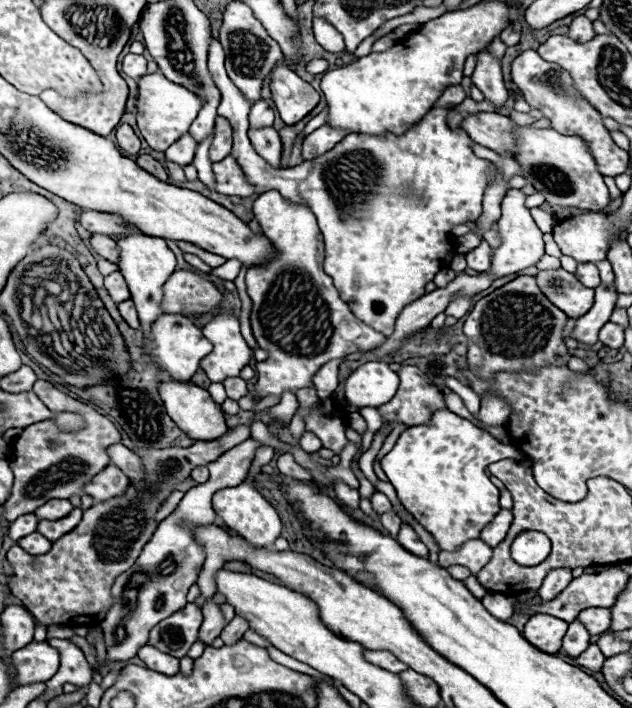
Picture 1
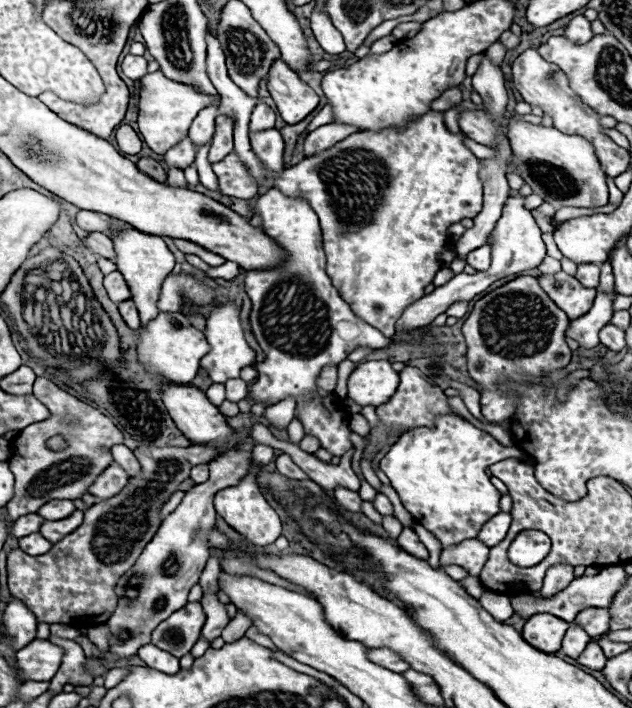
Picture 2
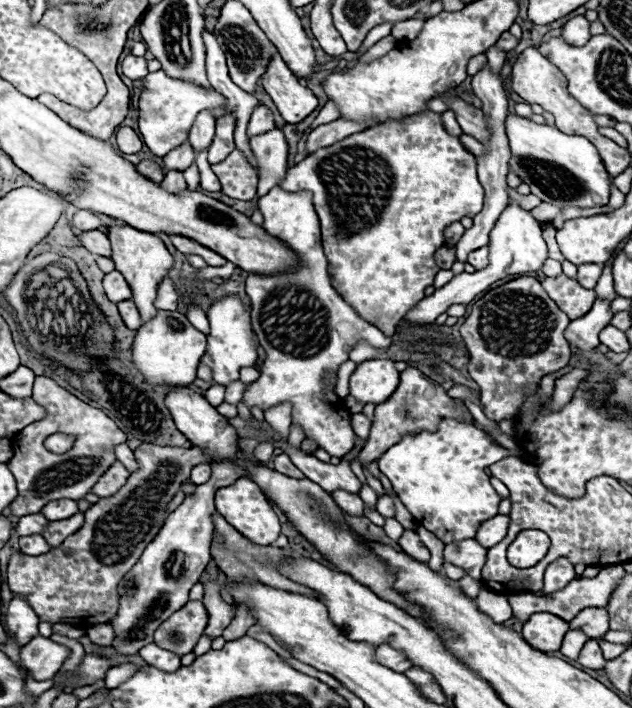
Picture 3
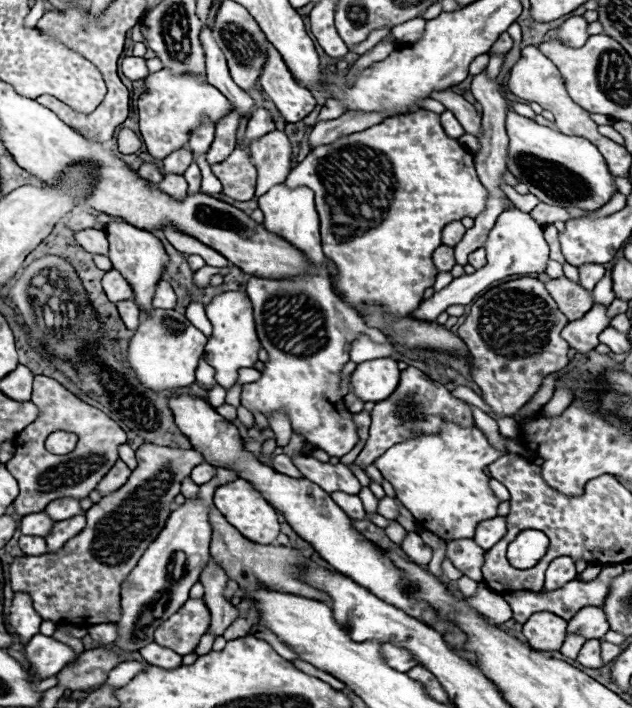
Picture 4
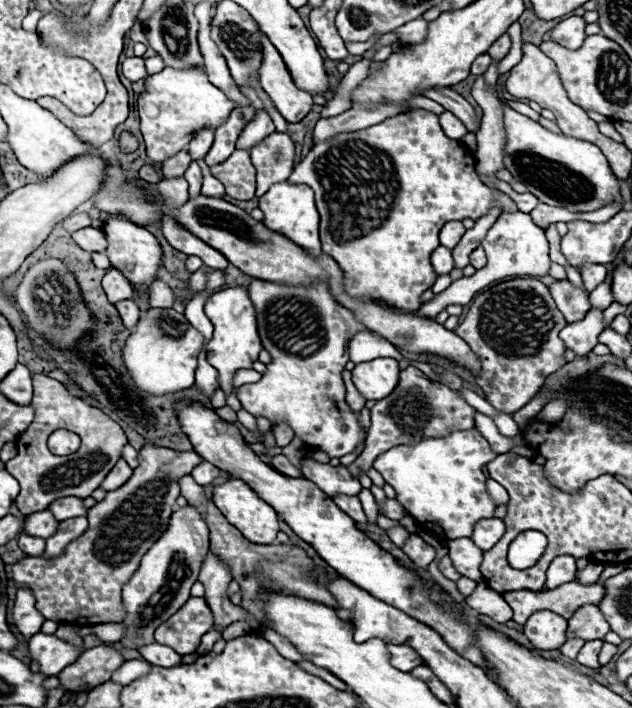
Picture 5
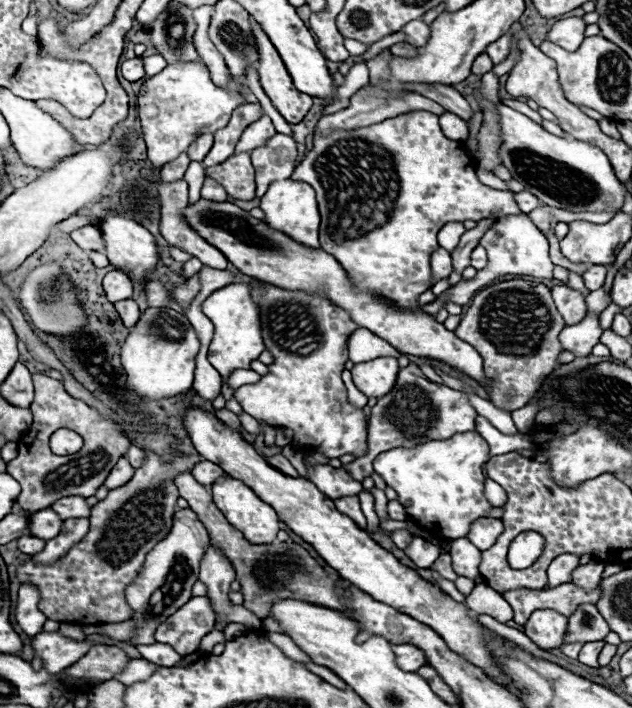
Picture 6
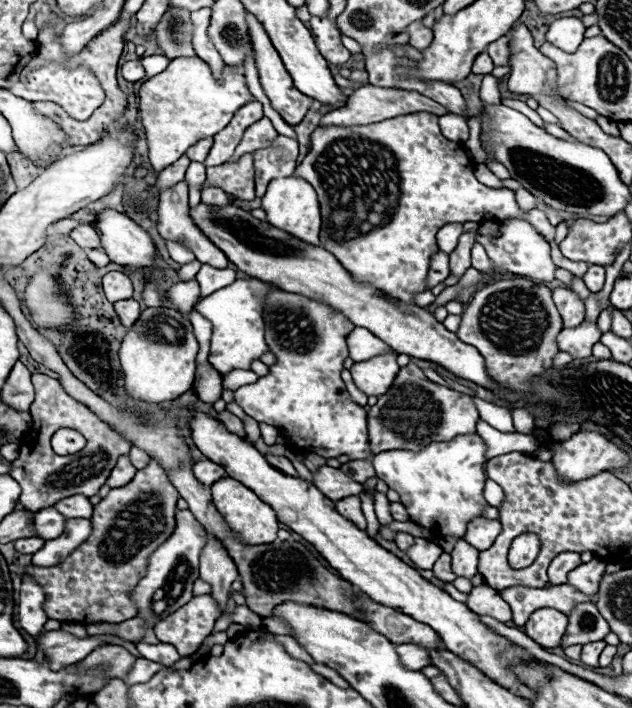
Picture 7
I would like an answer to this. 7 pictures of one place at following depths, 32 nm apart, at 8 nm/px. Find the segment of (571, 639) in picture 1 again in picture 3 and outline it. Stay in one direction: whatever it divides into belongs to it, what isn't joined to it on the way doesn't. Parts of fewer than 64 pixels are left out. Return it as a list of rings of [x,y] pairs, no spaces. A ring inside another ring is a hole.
[[[570,630],[562,642],[560,652],[568,658],[578,658],[578,654],[586,642],[588,642],[588,638],[584,634],[580,634],[580,630]]]

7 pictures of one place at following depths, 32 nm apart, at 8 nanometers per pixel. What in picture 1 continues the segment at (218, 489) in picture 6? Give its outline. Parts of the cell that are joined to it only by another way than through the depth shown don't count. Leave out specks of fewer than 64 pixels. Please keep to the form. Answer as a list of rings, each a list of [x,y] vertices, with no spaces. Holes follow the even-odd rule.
[[[244,480],[242,484],[232,486],[232,488],[218,490],[214,494],[214,510],[232,530],[236,530],[252,546],[258,546],[258,548],[270,546],[280,536],[282,524],[280,524],[278,512],[266,502],[266,498],[254,488],[250,480]]]

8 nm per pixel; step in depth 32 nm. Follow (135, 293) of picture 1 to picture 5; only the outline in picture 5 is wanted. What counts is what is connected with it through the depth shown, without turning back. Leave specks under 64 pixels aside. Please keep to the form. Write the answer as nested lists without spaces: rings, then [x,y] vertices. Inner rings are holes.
[[[110,216],[104,222],[104,236],[108,242],[106,256],[110,258],[112,266],[116,270],[120,270],[138,288],[138,292],[144,300],[148,300],[148,286],[156,280],[156,272],[158,272],[162,258],[164,258],[158,240],[146,228],[136,226],[134,222],[130,222],[124,216]]]

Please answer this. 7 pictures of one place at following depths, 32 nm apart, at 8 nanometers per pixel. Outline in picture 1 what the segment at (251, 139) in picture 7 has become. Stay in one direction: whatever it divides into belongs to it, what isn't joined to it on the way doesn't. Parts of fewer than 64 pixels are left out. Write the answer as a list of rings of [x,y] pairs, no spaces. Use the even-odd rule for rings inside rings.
[[[258,100],[250,110],[250,128],[272,124],[274,124],[274,110],[268,106],[266,100]]]

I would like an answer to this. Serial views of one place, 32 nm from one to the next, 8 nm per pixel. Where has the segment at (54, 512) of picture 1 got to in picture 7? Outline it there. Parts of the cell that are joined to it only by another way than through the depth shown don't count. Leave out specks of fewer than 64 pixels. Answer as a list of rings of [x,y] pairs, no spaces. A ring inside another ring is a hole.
[[[72,496],[56,502],[56,510],[66,518],[92,518],[92,504],[86,496]]]

